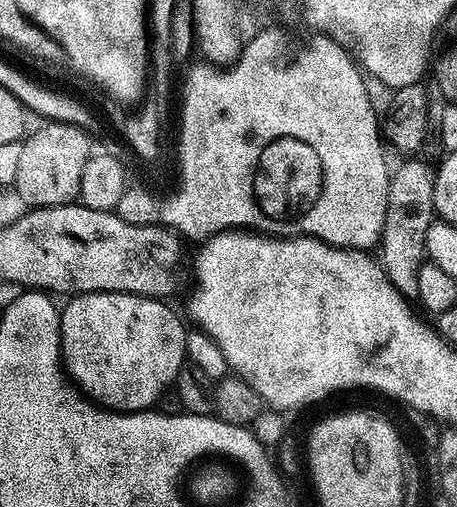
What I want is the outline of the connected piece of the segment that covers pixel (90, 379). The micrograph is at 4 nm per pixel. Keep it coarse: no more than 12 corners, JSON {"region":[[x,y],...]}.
{"region":[[82,293],[66,372],[97,405],[148,411],[186,364],[169,302]]}

